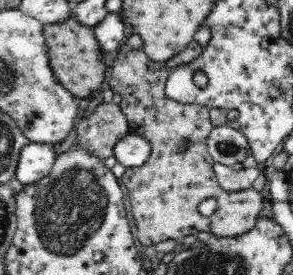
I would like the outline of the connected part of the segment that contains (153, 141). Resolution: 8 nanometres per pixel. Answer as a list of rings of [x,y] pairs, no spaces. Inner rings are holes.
[[[133,33],[116,51],[118,56],[112,64],[108,85],[114,93],[122,95],[117,105],[128,121],[129,134],[147,140],[150,149],[141,167],[128,168],[120,177],[130,203],[136,238],[144,247],[168,238],[180,240],[183,236],[195,235],[200,231],[211,232],[216,237],[238,236],[254,226],[264,208],[260,193],[252,187],[241,192],[226,193],[216,183],[211,156],[202,148],[213,128],[210,108],[179,104],[165,98],[165,84],[172,69],[190,64],[200,57],[204,48],[194,39],[175,58],[152,62],[144,55],[141,36]],[[210,198],[214,198],[216,209],[209,216],[202,215],[198,206]]]

